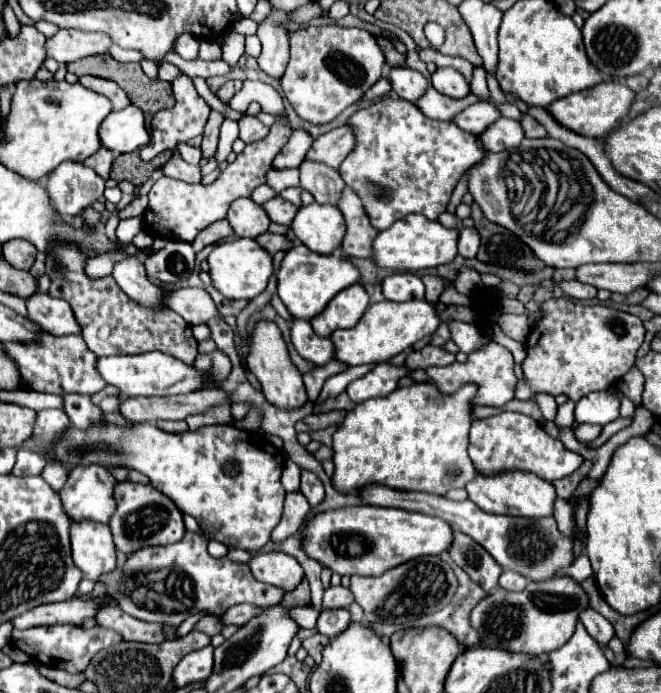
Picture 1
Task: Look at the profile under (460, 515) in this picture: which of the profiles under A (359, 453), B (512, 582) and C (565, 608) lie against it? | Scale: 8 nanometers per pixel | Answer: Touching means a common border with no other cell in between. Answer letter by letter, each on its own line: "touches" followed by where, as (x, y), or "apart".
A: touches (401, 490)
B: touches (517, 572)
C: touches (541, 581)

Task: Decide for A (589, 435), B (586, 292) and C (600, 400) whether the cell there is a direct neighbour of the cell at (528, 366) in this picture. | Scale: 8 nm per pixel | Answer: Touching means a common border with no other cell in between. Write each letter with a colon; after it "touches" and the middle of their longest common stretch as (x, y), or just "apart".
A: apart
B: touches (575, 300)
C: touches (595, 390)

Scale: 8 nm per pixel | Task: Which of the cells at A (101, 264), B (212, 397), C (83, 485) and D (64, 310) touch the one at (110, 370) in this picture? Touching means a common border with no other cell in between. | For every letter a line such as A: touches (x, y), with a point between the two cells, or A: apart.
A: apart
B: touches (164, 395)
C: apart
D: apart

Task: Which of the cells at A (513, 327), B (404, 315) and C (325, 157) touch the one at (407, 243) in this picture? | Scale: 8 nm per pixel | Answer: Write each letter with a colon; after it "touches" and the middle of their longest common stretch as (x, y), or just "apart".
A: apart
B: apart
C: apart

